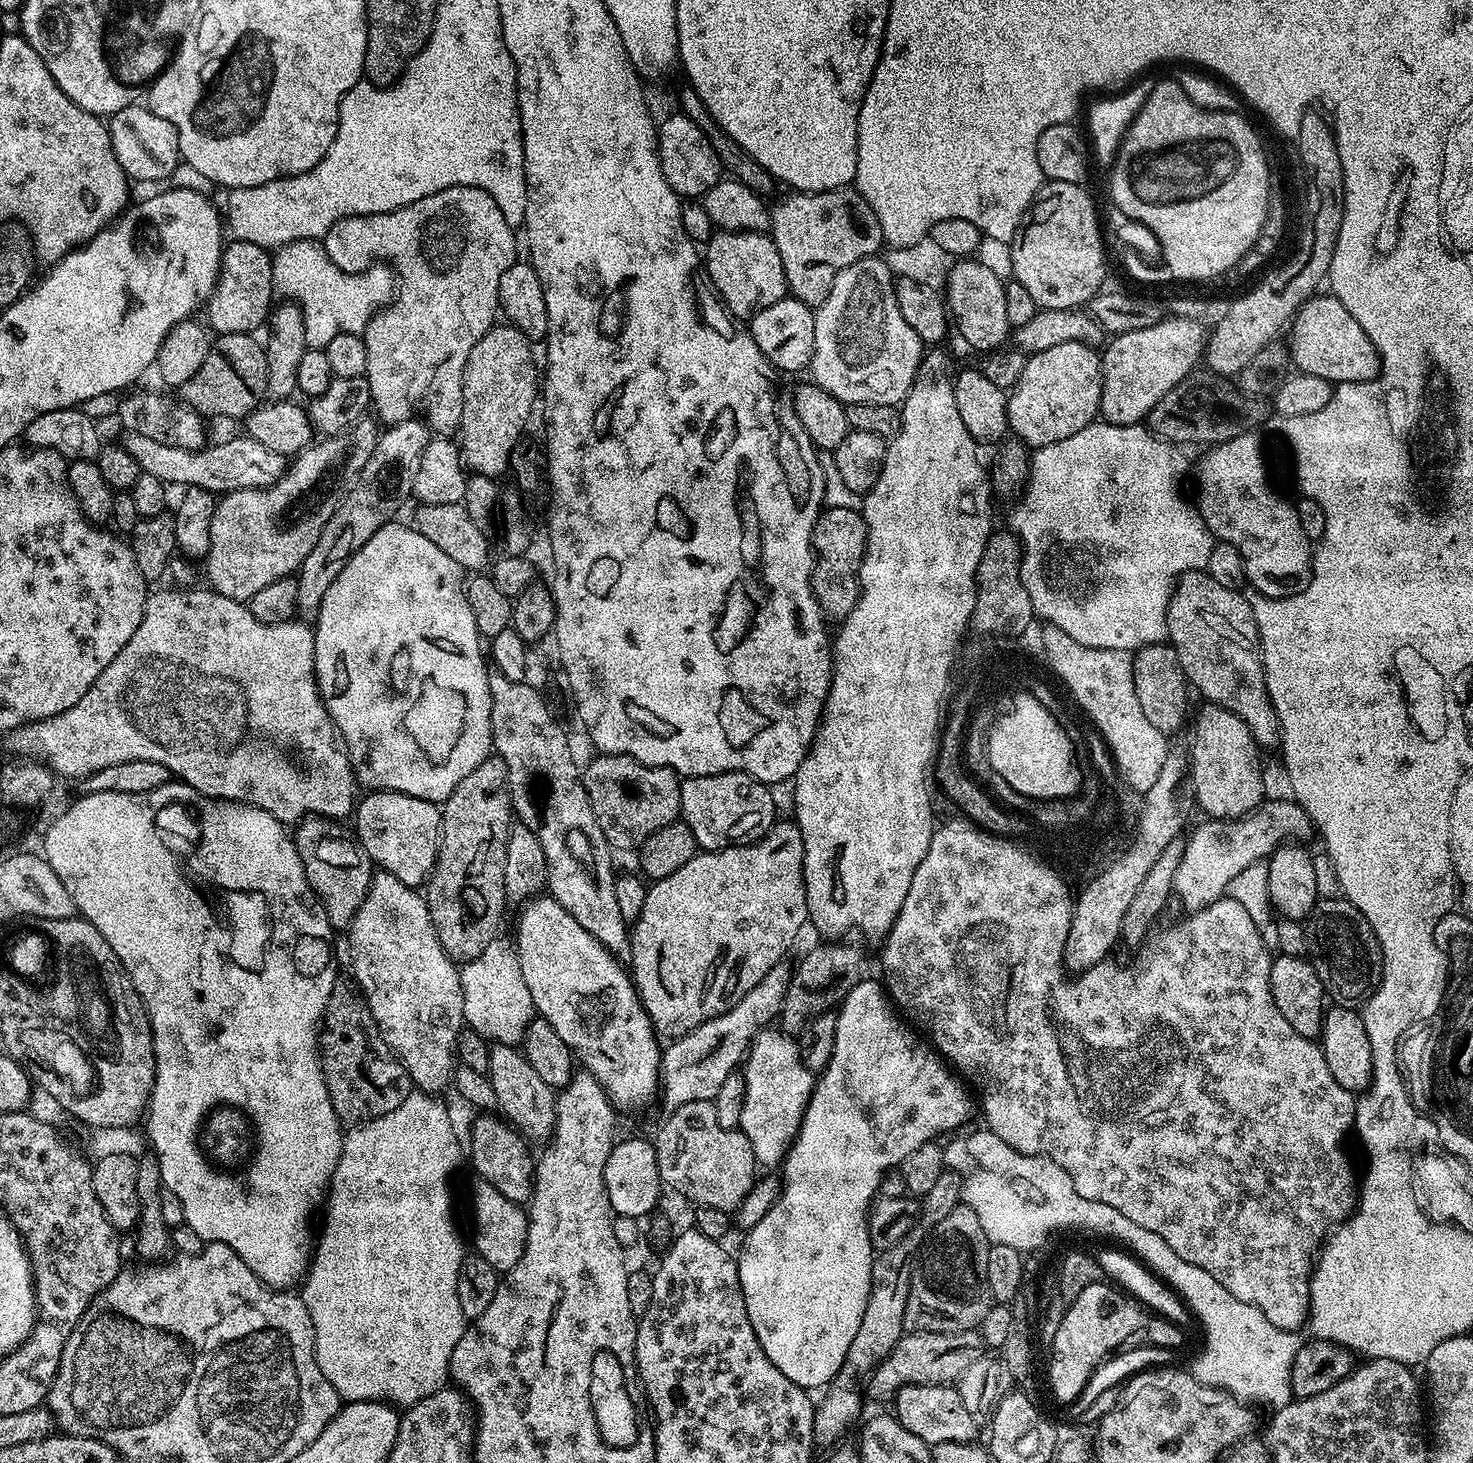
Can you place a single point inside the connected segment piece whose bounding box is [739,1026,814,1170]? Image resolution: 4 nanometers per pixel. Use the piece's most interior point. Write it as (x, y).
(778, 1119)

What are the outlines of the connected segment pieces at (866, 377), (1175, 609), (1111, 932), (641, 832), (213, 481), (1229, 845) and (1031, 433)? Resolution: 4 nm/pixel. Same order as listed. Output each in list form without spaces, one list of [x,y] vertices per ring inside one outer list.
[[[879,255],[856,260],[830,286],[826,302],[815,309],[811,379],[841,404],[866,402],[900,406],[916,383],[926,345],[898,310],[896,280]]]
[[[1205,569],[1184,572],[1177,577],[1167,606],[1169,645],[1175,650],[1189,685],[1202,692],[1209,703],[1238,714],[1261,749],[1275,749],[1280,742],[1280,723],[1269,691],[1266,690],[1264,662],[1260,654],[1259,632],[1249,597],[1239,589],[1219,585]]]
[[[1172,750],[1166,758],[1167,764],[1160,773],[1157,786],[1148,796],[1147,811],[1140,821],[1140,832],[1136,839],[1136,845],[1123,859],[1116,863],[1115,867],[1108,868],[1107,872],[1100,875],[1099,880],[1087,881],[1084,893],[1075,897],[1072,906],[1072,921],[1068,927],[1068,937],[1064,947],[1064,966],[1069,973],[1079,974],[1090,970],[1095,964],[1103,964],[1109,959],[1108,951],[1117,946],[1121,939],[1120,927],[1123,915],[1130,907],[1134,894],[1138,894],[1138,888],[1142,880],[1154,865],[1162,850],[1170,845],[1170,842],[1181,837],[1180,831],[1186,828],[1187,821],[1183,817],[1181,794],[1179,793],[1180,776],[1190,774],[1190,760],[1178,750]]]
[[[607,754],[593,755],[588,769],[583,769],[582,779],[584,789],[590,798],[590,806],[594,810],[594,818],[598,818],[598,826],[608,839],[613,849],[639,849],[650,834],[662,830],[662,826],[673,824],[680,814],[680,782],[681,777],[670,768],[652,768],[648,764],[638,762],[632,756],[609,756]]]
[[[129,430],[122,437],[122,443],[138,462],[141,472],[154,474],[154,478],[158,478],[164,485],[180,484],[179,486],[189,488],[201,488],[213,494],[237,492],[243,488],[265,488],[278,482],[278,478],[284,476],[286,467],[286,457],[262,446],[247,434],[236,436],[233,440],[224,440],[213,448],[201,447],[199,450],[158,442],[135,430]]]
[[[1265,799],[1259,808],[1249,812],[1246,816],[1239,816],[1236,820],[1209,819],[1209,824],[1200,824],[1192,832],[1192,837],[1187,837],[1184,845],[1182,860],[1178,865],[1177,876],[1173,880],[1173,893],[1175,899],[1180,899],[1180,904],[1185,913],[1191,914],[1202,910],[1207,904],[1221,899],[1227,893],[1230,882],[1246,866],[1267,861],[1268,857],[1281,847],[1285,842],[1308,842],[1314,836],[1314,825],[1311,818],[1302,810],[1302,806],[1296,803],[1295,799],[1271,800]]]
[[[1062,342],[1062,346],[1050,346],[1050,350],[1031,353],[1024,363],[1022,378],[1008,392],[1008,426],[1011,435],[1023,440],[1029,449],[1045,448],[1070,434],[1078,434],[1087,424],[1100,416],[1102,398],[1101,353],[1091,344],[1082,342]]]

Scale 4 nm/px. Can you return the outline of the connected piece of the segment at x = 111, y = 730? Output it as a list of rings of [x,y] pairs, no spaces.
[[[196,588],[193,592],[190,590],[176,590],[180,592],[156,592],[153,591],[148,597],[144,613],[142,614],[142,622],[138,626],[138,630],[134,630],[134,638],[130,638],[130,642],[126,642],[126,646],[122,646],[122,650],[114,658],[114,662],[110,662],[110,666],[106,666],[103,674],[95,680],[90,686],[90,690],[86,690],[86,694],[82,694],[82,698],[78,698],[78,702],[74,702],[74,706],[70,710],[66,710],[57,716],[51,716],[45,720],[36,720],[33,724],[24,724],[20,728],[16,728],[13,732],[7,733],[8,748],[13,752],[13,757],[27,758],[30,760],[39,760],[40,763],[48,765],[57,777],[73,776],[76,782],[83,781],[85,776],[92,776],[98,770],[106,770],[106,766],[118,766],[118,762],[134,762],[135,760],[145,760],[146,762],[162,762],[162,766],[166,766],[169,773],[174,774],[177,781],[183,782],[189,788],[193,788],[197,794],[204,798],[213,800],[232,800],[236,804],[252,804],[256,808],[266,810],[268,814],[274,818],[278,818],[280,823],[285,826],[295,825],[306,816],[319,816],[327,818],[333,822],[340,822],[343,816],[351,817],[358,803],[358,795],[356,796],[356,788],[358,789],[358,781],[352,772],[352,764],[348,761],[348,753],[337,733],[336,723],[330,718],[330,714],[324,705],[324,699],[320,696],[320,688],[316,684],[316,671],[314,670],[314,638],[315,631],[307,623],[301,622],[299,619],[293,618],[286,622],[278,622],[277,624],[263,624],[258,622],[258,618],[254,618],[252,611],[248,609],[247,603],[239,600],[231,600],[222,594],[207,590],[205,588]]]

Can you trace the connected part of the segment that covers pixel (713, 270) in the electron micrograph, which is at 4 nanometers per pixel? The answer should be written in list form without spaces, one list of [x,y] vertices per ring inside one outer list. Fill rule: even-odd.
[[[717,231],[706,244],[706,276],[710,284],[716,287],[715,295],[722,301],[723,307],[736,318],[751,318],[756,312],[766,310],[766,306],[774,306],[774,302],[785,299],[788,292],[778,246],[774,246],[771,235],[762,232]]]

